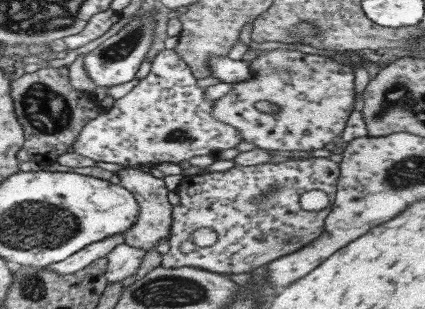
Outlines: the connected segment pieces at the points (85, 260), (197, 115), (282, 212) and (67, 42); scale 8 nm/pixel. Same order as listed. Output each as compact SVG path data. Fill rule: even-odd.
M113 235L99 240L99 242L94 242L93 244L87 245L86 247L81 248L77 252L70 254L67 258L60 260L59 262L44 266L45 270L51 270L55 274L73 274L81 268L85 268L87 264L97 260L98 258L105 257L106 254L109 254L115 246L123 243L122 235Z
M163 49L159 51L155 57L150 62L150 70L148 74L138 83L131 88L125 96L115 99L109 110L103 110L102 114L99 114L93 120L87 121L79 132L79 136L75 138L75 142L71 144L71 151L87 157L92 161L97 162L112 162L113 164L121 164L125 167L139 167L141 165L155 165L161 162L170 162L171 164L179 164L183 160L189 160L193 156L215 156L220 150L227 150L227 148L235 148L239 142L241 142L241 135L239 135L239 130L235 129L233 126L228 126L227 124L222 124L217 120L212 118L211 108L213 108L213 99L205 99L205 88L199 88L197 86L197 79L190 73L188 66L175 54L174 49L167 50Z
M310 155L301 160L287 160L279 163L263 163L251 166L233 165L222 172L199 173L182 177L175 191L179 202L172 206L171 230L167 244L169 249L161 257L161 268L201 268L207 272L219 274L243 274L253 268L266 265L271 260L299 250L299 248L315 240L323 232L324 218L331 210L336 192L336 182L340 167L327 157ZM308 190L321 190L327 193L329 204L323 210L307 212L299 206L299 196ZM197 228L211 228L217 233L215 244L207 248L195 248L191 252L181 252L179 246L189 240L191 232Z
M107 9L103 12L98 12L87 19L85 26L77 33L71 36L59 38L48 44L48 50L51 48L53 52L61 52L61 50L71 50L85 46L87 42L99 38L104 32L107 32L120 16L114 10Z

